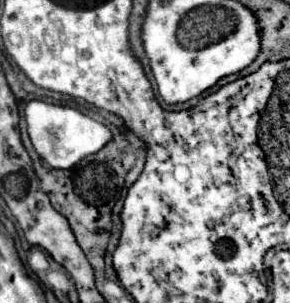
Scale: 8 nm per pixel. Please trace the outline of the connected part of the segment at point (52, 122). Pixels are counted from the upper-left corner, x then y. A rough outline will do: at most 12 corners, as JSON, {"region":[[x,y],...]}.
{"region":[[29,101],[35,151],[71,169],[111,141],[103,123],[69,107]]}

